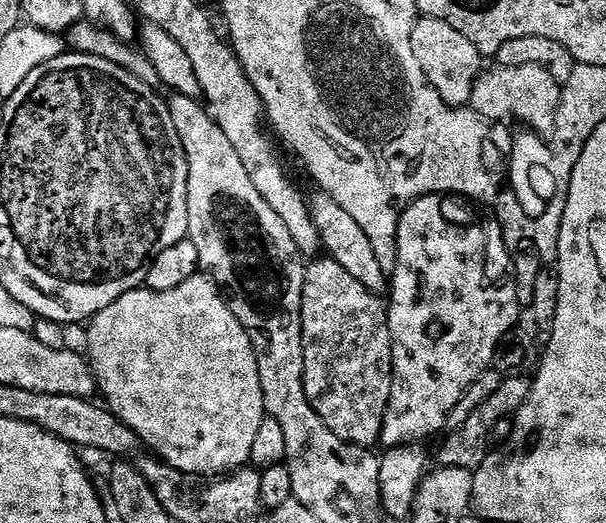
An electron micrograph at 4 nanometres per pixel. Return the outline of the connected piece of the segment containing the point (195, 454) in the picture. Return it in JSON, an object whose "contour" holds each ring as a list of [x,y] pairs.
{"contour":[[[197,273],[190,277],[190,281],[178,285],[178,289],[166,289],[165,291],[149,291],[137,289],[128,291],[118,301],[106,305],[87,324],[88,327],[88,351],[87,358],[92,365],[92,374],[96,377],[96,385],[99,394],[104,394],[103,402],[109,411],[113,411],[120,420],[140,438],[145,448],[149,447],[155,458],[169,463],[174,469],[181,471],[185,477],[192,475],[208,475],[204,477],[224,477],[229,473],[235,473],[245,466],[250,460],[250,449],[254,445],[258,428],[266,418],[264,410],[264,398],[262,397],[262,381],[258,373],[258,361],[256,350],[245,333],[243,325],[238,321],[235,310],[223,299],[221,288],[215,279],[204,273]]]}

